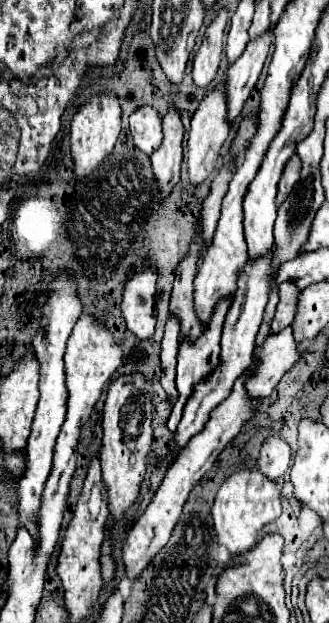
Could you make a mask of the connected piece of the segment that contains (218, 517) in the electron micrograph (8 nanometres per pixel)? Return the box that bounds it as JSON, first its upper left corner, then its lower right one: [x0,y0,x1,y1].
[212,470,282,554]

